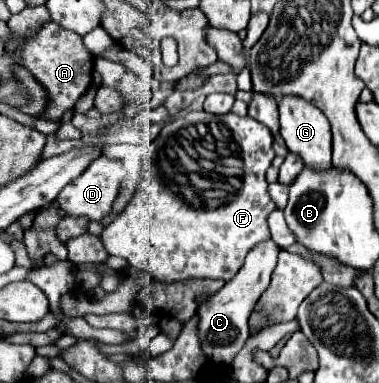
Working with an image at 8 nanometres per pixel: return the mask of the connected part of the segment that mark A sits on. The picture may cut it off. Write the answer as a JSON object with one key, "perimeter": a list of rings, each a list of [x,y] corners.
{"perimeter":[[[47,22],[37,34],[27,40],[27,56],[21,58],[21,66],[25,66],[49,90],[49,118],[61,118],[63,112],[67,108],[73,108],[77,98],[91,86],[91,52],[85,48],[83,38],[79,34],[73,34],[73,30],[65,30],[55,22]]]}

